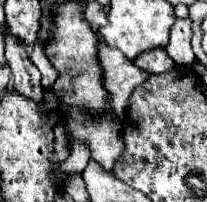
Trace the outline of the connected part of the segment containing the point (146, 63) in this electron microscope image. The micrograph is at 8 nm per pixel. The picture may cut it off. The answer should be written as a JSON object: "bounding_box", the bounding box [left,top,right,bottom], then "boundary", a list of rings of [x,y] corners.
{"bounding_box":[133,47,175,75],"boundary":[[[157,47],[157,49],[151,49],[151,51],[143,51],[143,55],[139,55],[133,63],[137,67],[145,69],[147,73],[153,73],[153,75],[171,71],[175,67],[175,61],[169,57],[169,53],[167,53],[165,47]]]}

